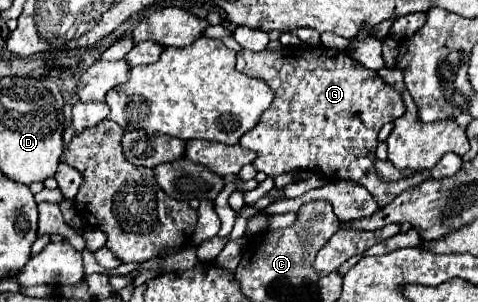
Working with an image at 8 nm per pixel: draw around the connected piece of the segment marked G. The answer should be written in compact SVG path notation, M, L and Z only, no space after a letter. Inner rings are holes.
M283 46L279 50L261 50L261 52L241 50L237 54L237 70L243 72L245 76L261 78L275 92L271 106L263 112L263 118L259 118L257 126L247 134L243 134L243 138L239 140L243 148L257 152L257 160L253 162L253 166L259 172L265 172L267 176L275 178L291 170L307 170L329 182L353 180L371 192L371 196L379 202L379 208L387 206L403 190L415 188L419 182L425 180L421 172L403 178L399 182L385 182L379 178L375 170L377 134L383 128L383 124L393 122L405 114L405 102L393 86L385 84L377 76L375 70L365 68L363 64L347 56L343 50L331 50L325 46L315 46L315 48Z

